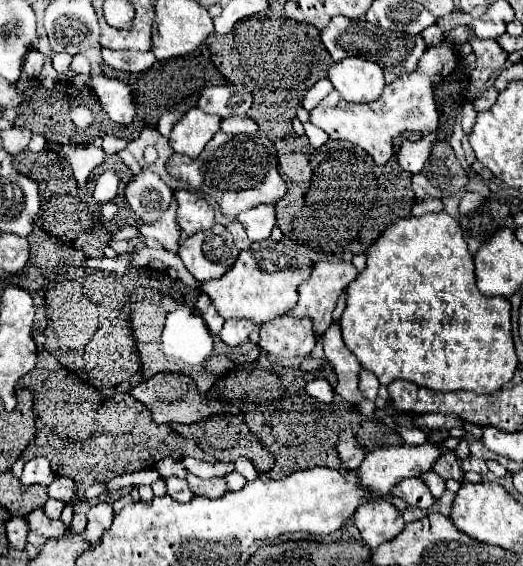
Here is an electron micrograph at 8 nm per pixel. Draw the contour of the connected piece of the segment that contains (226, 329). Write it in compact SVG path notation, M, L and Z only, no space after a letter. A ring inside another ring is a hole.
M227 319L219 337L223 343L235 347L235 345L241 345L243 341L247 341L247 337L253 329L259 329L259 325L255 325L251 321L243 321L243 319Z

